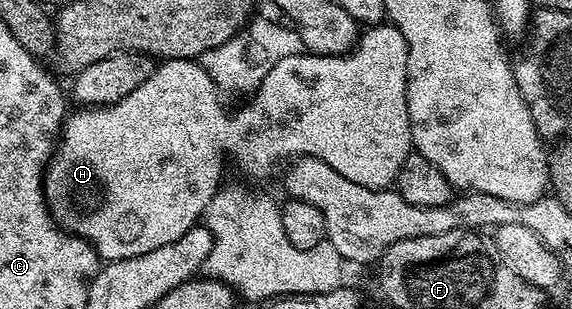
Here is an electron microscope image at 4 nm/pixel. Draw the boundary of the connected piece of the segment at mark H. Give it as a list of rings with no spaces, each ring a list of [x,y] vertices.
[[[382,21],[376,25],[370,26],[369,31],[360,36],[357,40],[356,47],[353,50],[348,51],[345,55],[310,55],[308,53],[302,53],[300,55],[292,55],[291,57],[283,57],[283,61],[279,61],[279,65],[275,65],[275,69],[271,69],[271,73],[267,73],[267,77],[263,77],[260,87],[253,92],[251,96],[251,101],[245,101],[238,111],[233,111],[229,115],[227,108],[221,104],[221,99],[223,99],[222,92],[218,91],[217,86],[213,83],[212,77],[205,72],[205,68],[201,66],[200,62],[194,61],[192,59],[166,59],[164,61],[158,62],[157,68],[146,77],[145,80],[138,82],[136,87],[131,93],[127,93],[119,100],[118,103],[113,103],[109,107],[95,107],[92,109],[77,109],[77,111],[68,116],[65,121],[65,126],[61,128],[61,134],[59,136],[59,142],[54,150],[53,157],[49,161],[48,167],[45,168],[45,178],[43,180],[43,190],[45,193],[46,204],[51,208],[52,214],[56,216],[58,220],[65,219],[64,226],[68,228],[72,234],[80,235],[82,239],[87,240],[94,249],[97,250],[98,256],[102,260],[112,261],[125,258],[139,257],[140,254],[150,253],[151,250],[157,249],[159,246],[171,245],[173,241],[179,240],[189,229],[198,225],[199,220],[204,216],[207,205],[215,197],[215,193],[221,190],[223,186],[223,180],[221,178],[225,175],[225,158],[230,155],[235,162],[241,166],[241,171],[245,175],[254,175],[257,179],[265,179],[273,170],[276,169],[277,163],[284,164],[286,160],[290,157],[300,157],[303,155],[314,155],[319,157],[323,161],[327,161],[327,165],[331,165],[331,169],[335,169],[335,173],[343,173],[343,177],[347,177],[347,181],[355,181],[355,185],[363,185],[367,189],[372,191],[379,191],[388,188],[390,184],[394,182],[399,173],[399,169],[403,165],[403,161],[411,154],[411,148],[413,147],[413,138],[409,132],[409,100],[407,98],[407,80],[409,78],[409,50],[407,49],[407,41],[403,41],[403,33],[399,33],[399,29],[394,27],[392,23],[388,21]]]

